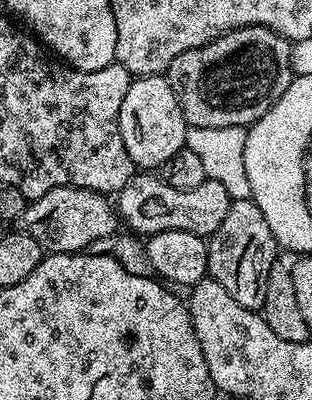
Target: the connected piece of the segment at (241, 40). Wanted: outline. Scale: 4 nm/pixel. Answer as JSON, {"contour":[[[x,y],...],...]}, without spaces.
{"contour":[[[261,25],[231,29],[209,45],[178,55],[166,76],[189,126],[247,127],[266,115],[290,87],[294,76],[292,42]]]}

